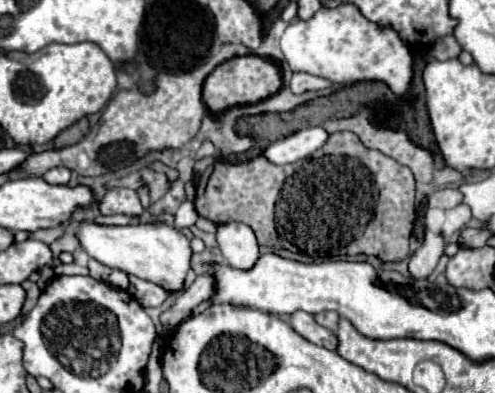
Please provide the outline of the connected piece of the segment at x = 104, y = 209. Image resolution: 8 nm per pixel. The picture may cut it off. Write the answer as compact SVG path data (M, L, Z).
M111 188L107 194L99 200L99 212L103 216L111 214L127 214L127 216L139 216L143 212L143 206L139 202L139 196L135 190L125 188Z

